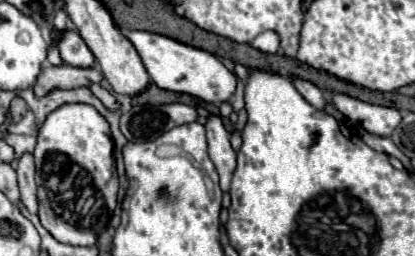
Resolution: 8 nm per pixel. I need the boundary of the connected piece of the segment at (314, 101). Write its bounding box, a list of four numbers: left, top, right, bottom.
[291,77,325,109]

